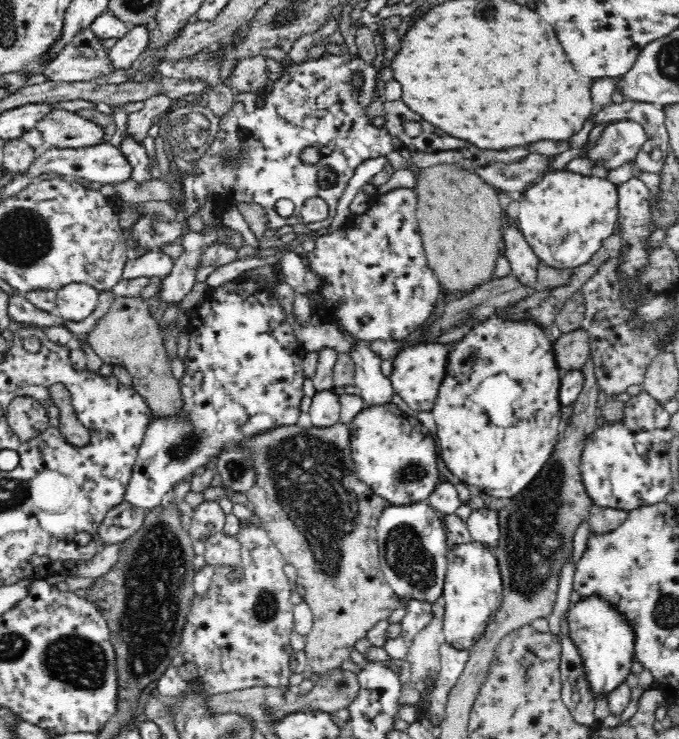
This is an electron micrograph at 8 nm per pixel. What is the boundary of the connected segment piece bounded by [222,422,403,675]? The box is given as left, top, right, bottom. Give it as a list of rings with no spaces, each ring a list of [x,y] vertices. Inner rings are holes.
[[[340,422],[330,428],[282,426],[238,444],[230,444],[222,451],[234,445],[244,446],[257,462],[256,482],[251,492],[245,494],[245,504],[258,515],[258,521],[282,551],[286,564],[297,568],[296,584],[306,586],[303,598],[315,616],[310,634],[304,636],[307,662],[317,675],[338,668],[350,659],[350,654],[357,649],[358,640],[367,643],[368,632],[403,605],[402,598],[386,582],[379,561],[377,526],[387,505],[386,500],[374,494],[357,477],[346,423]]]

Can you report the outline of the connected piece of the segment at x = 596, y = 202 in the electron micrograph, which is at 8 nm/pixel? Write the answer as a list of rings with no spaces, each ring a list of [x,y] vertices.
[[[552,172],[523,191],[517,226],[530,248],[550,268],[574,269],[589,262],[617,231],[618,188],[596,175]]]

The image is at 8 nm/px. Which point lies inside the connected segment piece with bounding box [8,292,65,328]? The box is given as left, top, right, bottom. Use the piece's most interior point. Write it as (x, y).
(20, 309)

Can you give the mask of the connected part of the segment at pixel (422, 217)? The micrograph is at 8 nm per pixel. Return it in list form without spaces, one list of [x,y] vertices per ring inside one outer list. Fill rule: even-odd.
[[[442,164],[423,169],[416,175],[418,196],[417,218],[421,240],[431,271],[447,294],[470,292],[481,284],[494,280],[496,260],[502,254],[500,244],[504,244],[502,223],[505,212],[500,206],[497,190],[490,188],[482,178],[472,171],[466,171],[456,164]]]

